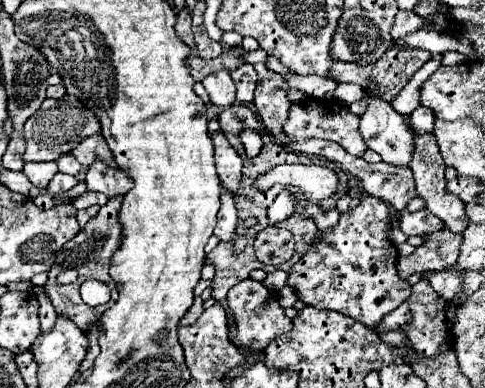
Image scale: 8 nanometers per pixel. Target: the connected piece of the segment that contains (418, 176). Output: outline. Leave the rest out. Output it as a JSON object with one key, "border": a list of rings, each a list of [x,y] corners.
{"border":[[[414,134],[415,150],[410,158],[410,170],[414,172],[414,180],[416,180],[416,190],[418,190],[418,196],[424,198],[426,202],[426,208],[436,214],[438,218],[442,218],[442,222],[450,228],[450,231],[454,233],[462,233],[468,226],[468,218],[466,218],[466,212],[464,212],[464,202],[458,198],[458,196],[450,196],[446,194],[446,180],[444,180],[444,168],[446,164],[442,162],[442,154],[438,150],[438,144],[434,134]]]}

